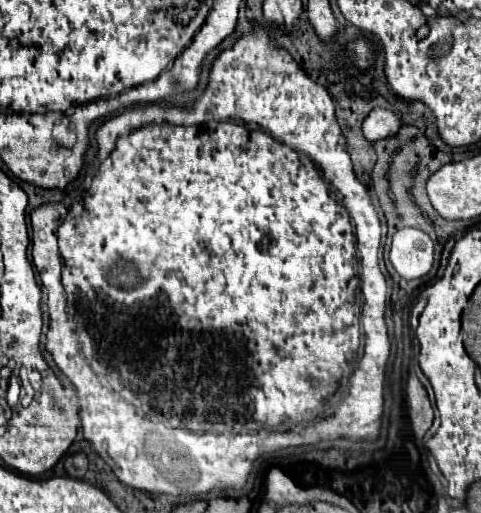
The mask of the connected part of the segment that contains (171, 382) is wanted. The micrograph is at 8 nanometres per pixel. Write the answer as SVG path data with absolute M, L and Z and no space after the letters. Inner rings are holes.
M253 23L253 31L249 35L241 37L233 45L233 49L223 51L215 59L211 75L209 75L207 91L203 93L203 97L199 97L193 103L191 113L179 111L179 109L165 109L163 105L135 107L117 117L104 120L97 131L96 140L98 143L97 161L99 163L103 161L103 163L93 179L87 199L75 201L75 205L71 207L69 213L67 213L69 206L66 207L63 203L41 205L31 213L33 265L41 277L43 289L47 293L47 305L49 305L49 315L51 315L51 325L49 325L45 347L53 355L57 367L71 379L71 383L77 389L85 439L93 445L93 449L103 459L105 457L111 459L111 469L119 477L119 481L133 489L139 489L139 491L169 493L169 495L209 493L215 487L241 489L251 473L253 461L263 453L269 453L269 451L275 451L281 447L289 447L289 445L319 443L323 439L337 439L337 437L377 439L379 427L381 427L381 415L383 415L385 365L389 359L389 337L387 337L387 327L383 321L387 283L379 269L381 221L377 217L375 207L371 205L367 189L353 175L351 159L345 151L345 139L343 139L339 123L335 119L335 105L333 105L333 99L327 93L327 89L321 87L319 83L315 83L313 79L309 79L309 75L305 75L305 71L293 61L293 57L285 49L273 47L269 41L269 35L257 23ZM67 297L69 297L69 309L71 309L73 321L77 323L77 331L75 331L75 323L71 321L71 315L67 309Z

